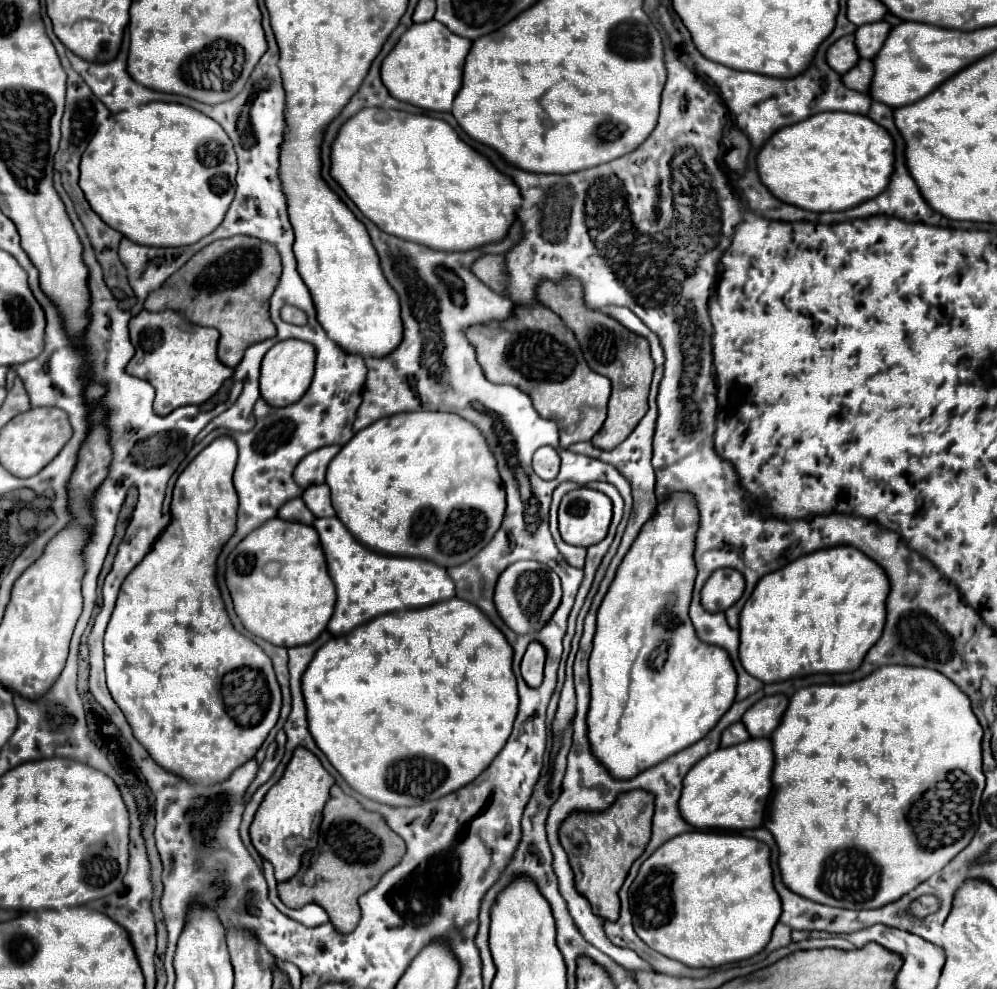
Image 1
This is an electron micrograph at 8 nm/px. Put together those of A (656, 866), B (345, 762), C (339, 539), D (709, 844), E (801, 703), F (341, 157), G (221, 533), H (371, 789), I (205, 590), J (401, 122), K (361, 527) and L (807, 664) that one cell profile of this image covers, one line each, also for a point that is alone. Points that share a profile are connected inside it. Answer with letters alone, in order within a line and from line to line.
A D
B H
C
E
F J
G I
K
L

